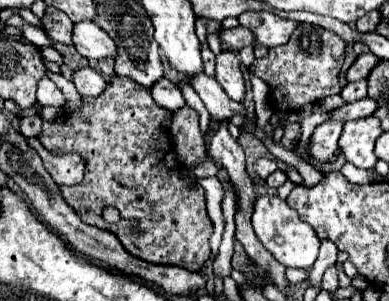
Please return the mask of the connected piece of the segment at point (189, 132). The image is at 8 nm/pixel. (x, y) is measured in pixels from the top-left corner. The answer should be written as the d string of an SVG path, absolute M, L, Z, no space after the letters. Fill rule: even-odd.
M190 106L172 116L170 134L176 146L176 156L182 166L194 166L196 178L208 178L218 172L216 164L206 158L206 142L198 126L198 112Z

